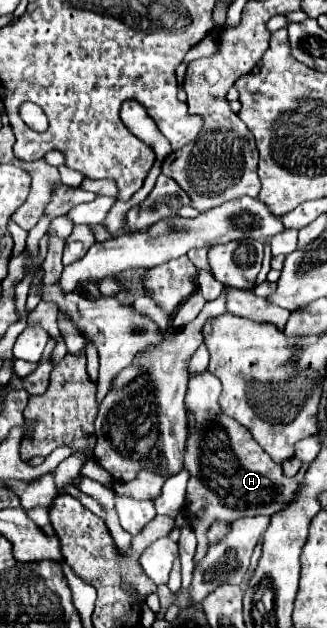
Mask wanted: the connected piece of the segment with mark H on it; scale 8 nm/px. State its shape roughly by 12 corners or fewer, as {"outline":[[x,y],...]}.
{"outline":[[189,379],[185,511],[195,563],[213,521],[273,515],[297,479],[221,411],[219,379]]}

